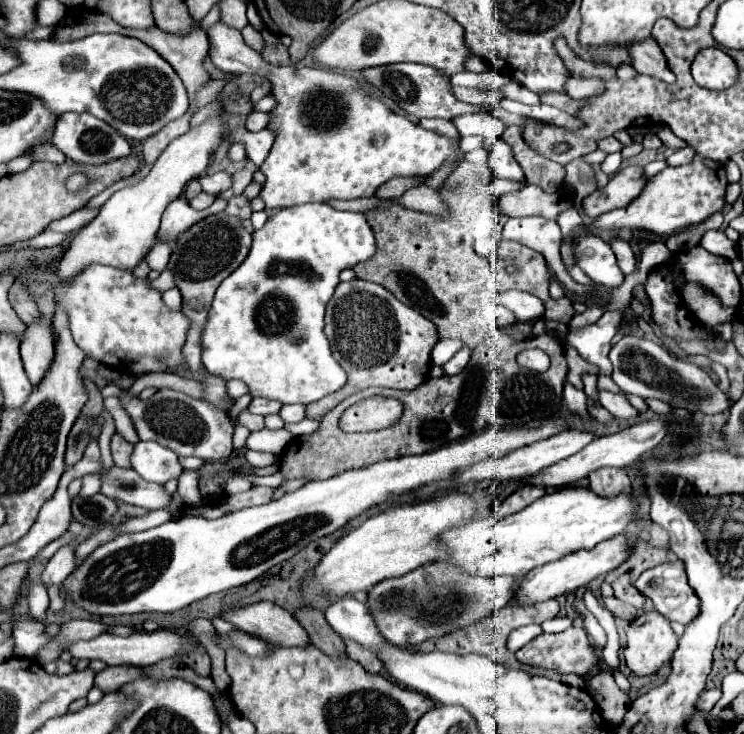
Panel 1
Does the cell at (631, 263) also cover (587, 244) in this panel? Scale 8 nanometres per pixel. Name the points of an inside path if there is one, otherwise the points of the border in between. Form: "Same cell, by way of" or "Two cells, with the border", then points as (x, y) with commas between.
Two cells, with the border (610, 243), (610, 247), (613, 249), (614, 255), (617, 257), (619, 266), (626, 275)

